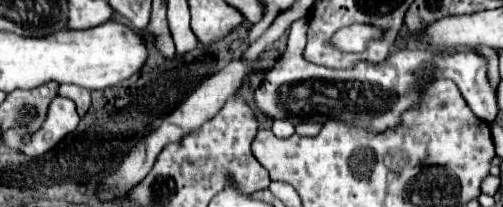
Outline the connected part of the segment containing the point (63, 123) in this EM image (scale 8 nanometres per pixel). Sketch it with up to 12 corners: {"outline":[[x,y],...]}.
{"outline":[[56,96],[42,130],[22,148],[32,158],[50,152],[76,130],[70,98]]}

